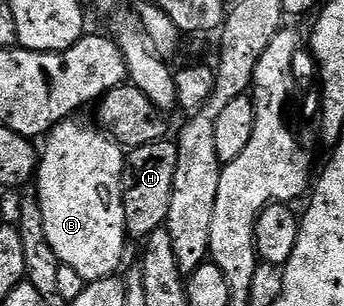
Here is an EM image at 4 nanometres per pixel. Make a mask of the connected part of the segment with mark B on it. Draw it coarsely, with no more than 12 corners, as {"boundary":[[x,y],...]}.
{"boundary":[[58,122],[37,158],[47,243],[89,283],[129,242],[125,151]]}

